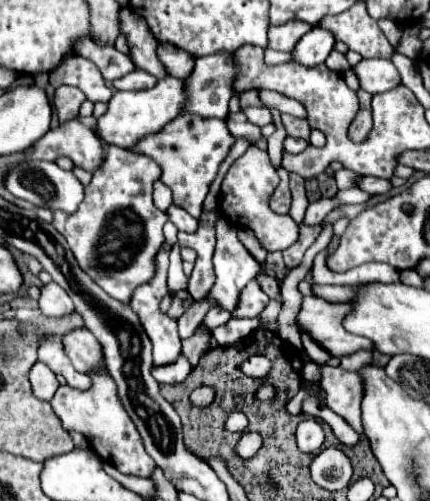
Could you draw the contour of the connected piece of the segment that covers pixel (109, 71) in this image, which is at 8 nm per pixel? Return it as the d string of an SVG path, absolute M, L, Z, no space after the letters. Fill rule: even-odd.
M78 38L72 46L74 54L94 62L98 66L98 70L102 72L106 82L112 82L116 78L122 78L124 74L132 72L136 66L132 66L128 54L118 52L116 48L104 48L104 46L96 46L90 38Z

